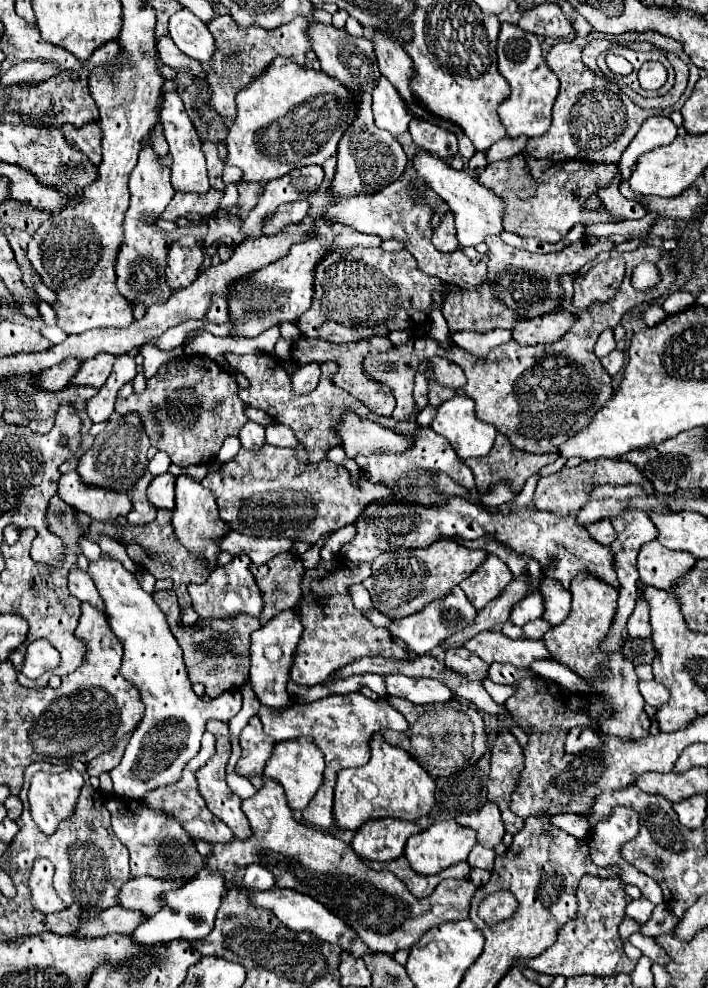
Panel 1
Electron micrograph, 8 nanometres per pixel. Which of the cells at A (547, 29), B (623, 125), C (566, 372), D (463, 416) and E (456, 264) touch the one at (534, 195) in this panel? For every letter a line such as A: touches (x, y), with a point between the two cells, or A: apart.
A: apart
B: touches (603, 162)
C: apart
D: apart
E: apart

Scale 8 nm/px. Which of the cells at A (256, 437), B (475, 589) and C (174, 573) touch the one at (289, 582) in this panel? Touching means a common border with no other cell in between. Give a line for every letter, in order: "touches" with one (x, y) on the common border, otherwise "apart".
A: apart
B: apart
C: apart

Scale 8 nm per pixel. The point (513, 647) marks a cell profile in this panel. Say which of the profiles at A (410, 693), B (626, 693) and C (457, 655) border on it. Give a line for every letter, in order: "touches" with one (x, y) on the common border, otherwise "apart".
A: apart
B: touches (547, 648)
C: touches (476, 655)

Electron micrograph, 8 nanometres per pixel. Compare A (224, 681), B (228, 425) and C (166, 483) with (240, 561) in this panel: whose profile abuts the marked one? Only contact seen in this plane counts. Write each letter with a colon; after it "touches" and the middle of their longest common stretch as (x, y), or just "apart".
A: touches (230, 616)
B: apart
C: apart

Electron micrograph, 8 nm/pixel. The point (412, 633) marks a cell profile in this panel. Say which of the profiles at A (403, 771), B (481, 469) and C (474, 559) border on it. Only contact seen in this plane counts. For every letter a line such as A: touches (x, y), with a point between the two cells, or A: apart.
A: apart
B: apart
C: touches (426, 604)

